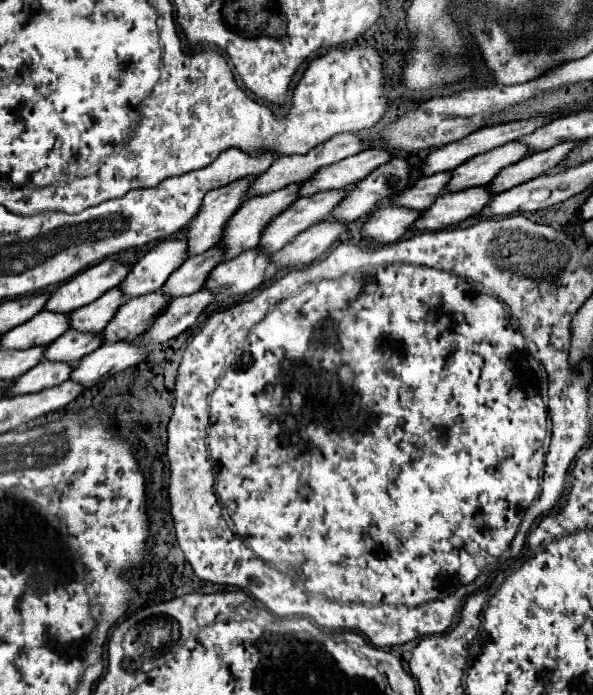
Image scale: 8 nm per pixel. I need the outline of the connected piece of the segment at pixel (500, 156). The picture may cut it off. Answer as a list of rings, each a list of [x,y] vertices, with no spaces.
[[[514,142],[504,144],[502,148],[494,148],[482,156],[474,156],[454,170],[454,184],[450,184],[450,190],[454,192],[474,186],[486,186],[500,174],[500,170],[524,160],[530,154],[532,152],[526,144]]]

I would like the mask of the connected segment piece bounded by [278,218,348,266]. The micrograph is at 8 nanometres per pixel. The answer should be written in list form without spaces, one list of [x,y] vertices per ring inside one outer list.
[[[324,220],[320,224],[310,226],[300,236],[294,238],[288,246],[284,246],[278,252],[278,264],[280,266],[292,266],[292,264],[310,264],[316,258],[320,258],[348,228],[348,222],[342,220]]]

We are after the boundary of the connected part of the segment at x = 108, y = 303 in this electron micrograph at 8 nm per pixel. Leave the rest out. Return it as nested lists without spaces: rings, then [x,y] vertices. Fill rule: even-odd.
[[[112,288],[92,304],[86,304],[76,312],[72,312],[70,314],[72,328],[82,332],[102,332],[124,302],[126,302],[126,294],[120,288]]]

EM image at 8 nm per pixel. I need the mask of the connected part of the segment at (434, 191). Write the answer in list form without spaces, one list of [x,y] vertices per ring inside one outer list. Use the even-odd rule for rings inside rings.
[[[452,172],[424,176],[414,184],[414,188],[408,188],[406,192],[402,192],[402,196],[394,196],[394,204],[404,208],[414,208],[414,210],[426,210],[436,202],[436,198],[442,192],[446,192],[450,178]]]

